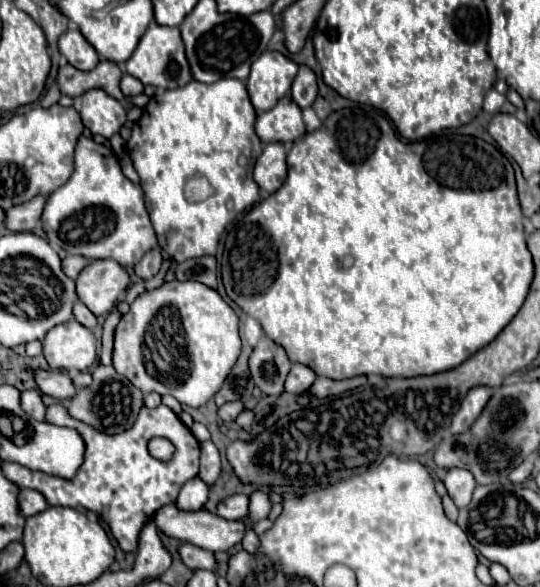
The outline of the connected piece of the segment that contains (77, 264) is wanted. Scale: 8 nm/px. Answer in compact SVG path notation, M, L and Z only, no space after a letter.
M69 255L63 259L63 267L65 267L65 273L75 279L83 267L89 265L89 259L87 257L81 257L81 255Z

